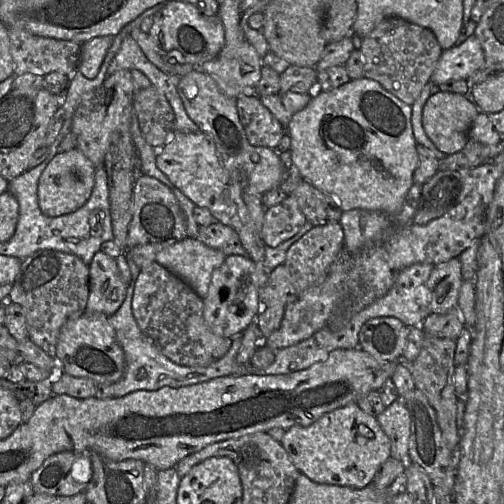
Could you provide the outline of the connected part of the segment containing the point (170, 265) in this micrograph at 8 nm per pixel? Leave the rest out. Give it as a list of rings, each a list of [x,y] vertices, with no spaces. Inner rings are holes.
[[[187,237],[158,252],[155,262],[187,283],[204,299],[212,272],[223,264],[225,257],[221,250]]]

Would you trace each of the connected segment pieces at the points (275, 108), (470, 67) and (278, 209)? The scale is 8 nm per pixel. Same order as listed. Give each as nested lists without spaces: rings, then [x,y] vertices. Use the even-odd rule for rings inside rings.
[[[277,93],[259,96],[259,100],[285,128],[293,115],[307,106],[311,100],[311,94]]]
[[[473,34],[461,45],[444,50],[433,71],[430,82],[439,86],[448,81],[466,80],[485,65],[484,51]]]
[[[286,196],[282,202],[265,209],[261,238],[265,246],[276,248],[294,237],[307,222],[293,196]]]

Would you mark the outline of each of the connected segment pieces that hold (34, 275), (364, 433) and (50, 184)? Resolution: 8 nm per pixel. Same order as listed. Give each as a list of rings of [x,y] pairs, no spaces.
[[[40,250],[21,261],[7,302],[22,307],[28,338],[50,357],[56,357],[60,330],[69,319],[86,311],[89,295],[89,266],[79,257],[53,250]]]
[[[356,403],[338,408],[323,415],[308,427],[293,426],[280,441],[294,467],[311,481],[362,489],[370,485],[377,470],[390,458],[390,440],[376,418],[364,413]]]
[[[77,148],[59,152],[43,171],[38,181],[38,205],[48,217],[60,217],[82,207],[90,198],[95,183],[95,167]]]

